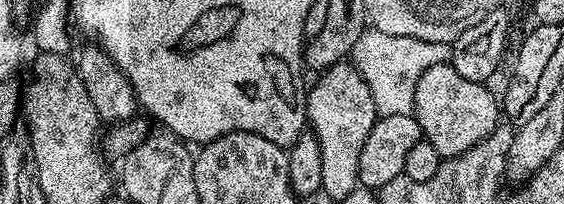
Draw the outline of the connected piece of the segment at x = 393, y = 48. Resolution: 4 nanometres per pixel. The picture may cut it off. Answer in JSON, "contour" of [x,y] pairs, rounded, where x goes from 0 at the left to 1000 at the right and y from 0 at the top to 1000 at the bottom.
{"contour":[[[652,127],[628,216],[621,270],[622,309],[651,402],[674,569],[732,554],[734,451],[741,392],[762,333],[796,309],[801,289],[801,221],[794,211],[752,206],[741,186],[684,167]]]}

